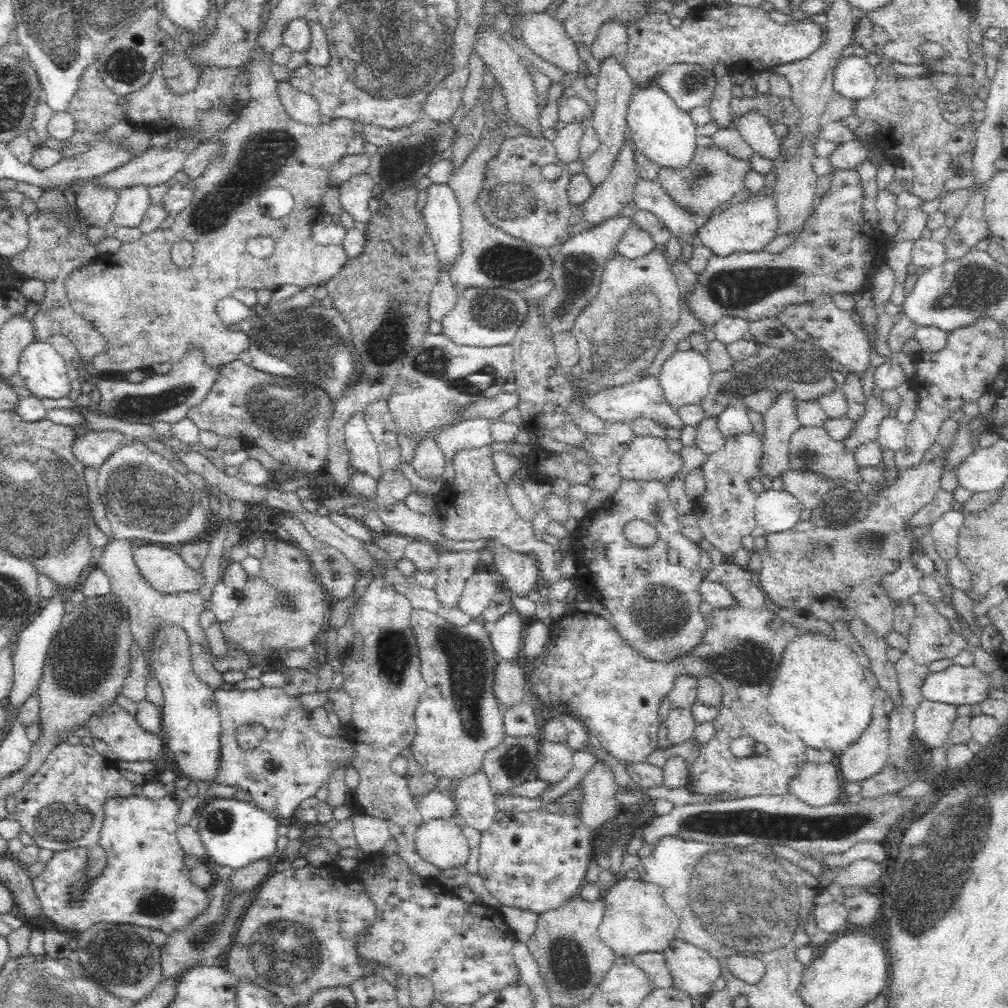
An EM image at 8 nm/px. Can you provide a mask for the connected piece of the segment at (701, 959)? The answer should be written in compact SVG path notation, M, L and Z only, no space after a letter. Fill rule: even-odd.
M680 939L670 941L670 944L663 950L666 966L672 975L673 988L684 991L690 998L705 996L712 992L711 984L721 976L719 962L707 952L706 949L692 946Z

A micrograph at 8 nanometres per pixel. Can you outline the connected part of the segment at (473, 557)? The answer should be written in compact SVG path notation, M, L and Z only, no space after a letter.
M460 550L460 552L440 553L439 564L434 571L437 576L437 584L434 590L439 602L442 602L445 606L457 607L468 578L471 578L480 568L487 568L486 550Z

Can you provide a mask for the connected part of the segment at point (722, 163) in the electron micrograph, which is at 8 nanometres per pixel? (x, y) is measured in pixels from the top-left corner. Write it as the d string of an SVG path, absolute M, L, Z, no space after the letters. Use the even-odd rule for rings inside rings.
M711 145L709 148L697 147L694 158L688 164L678 168L661 167L655 178L667 196L687 215L692 215L703 225L713 218L722 204L733 203L746 188L745 178L751 169L749 163L742 162L726 153L724 150Z

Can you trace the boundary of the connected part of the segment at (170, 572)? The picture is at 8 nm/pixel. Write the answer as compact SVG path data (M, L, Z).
M150 544L134 550L139 572L148 583L163 594L196 593L204 588L204 572L196 572L184 564L178 552Z

